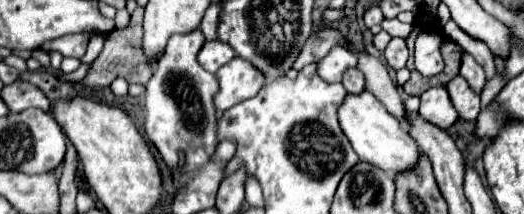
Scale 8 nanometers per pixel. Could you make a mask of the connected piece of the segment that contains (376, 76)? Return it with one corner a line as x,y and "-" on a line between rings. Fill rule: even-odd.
355,50
355,52
357,52
357,68
365,76
367,90
371,94
375,94
375,98
387,108
387,112
391,116
395,116
397,120
401,120
401,124
405,124
407,122
407,110
403,106
403,100
399,96
397,86
391,82
389,74
387,74
385,64
379,58
367,54
365,50

